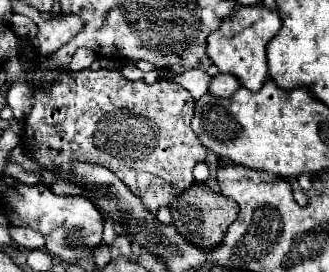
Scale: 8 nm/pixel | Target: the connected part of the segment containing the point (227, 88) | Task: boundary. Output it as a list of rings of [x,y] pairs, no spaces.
[[[219,73],[217,77],[213,77],[211,85],[209,85],[209,91],[217,97],[231,97],[237,89],[241,87],[239,79],[235,75],[229,75],[229,73]]]

